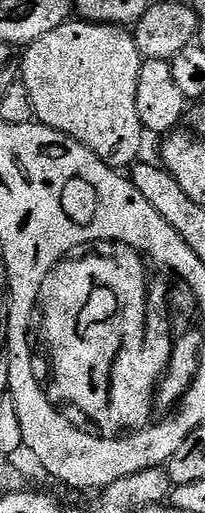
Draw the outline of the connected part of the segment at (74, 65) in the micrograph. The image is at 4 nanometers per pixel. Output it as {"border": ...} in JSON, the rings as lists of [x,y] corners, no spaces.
{"border":[[[74,18],[64,26],[52,30],[52,34],[44,34],[44,38],[32,42],[23,52],[26,53],[23,56],[21,53],[20,56],[20,64],[22,60],[22,76],[20,76],[20,80],[21,83],[26,85],[28,98],[32,98],[32,106],[34,107],[34,115],[37,123],[43,124],[46,128],[56,130],[65,136],[70,136],[76,142],[80,142],[85,148],[96,153],[110,168],[117,168],[119,170],[129,169],[141,157],[138,155],[142,152],[144,129],[140,122],[140,114],[136,114],[136,94],[138,93],[138,79],[140,78],[140,70],[142,69],[144,58],[136,46],[133,35],[127,29],[114,28],[111,24],[87,24],[81,18]]]}

